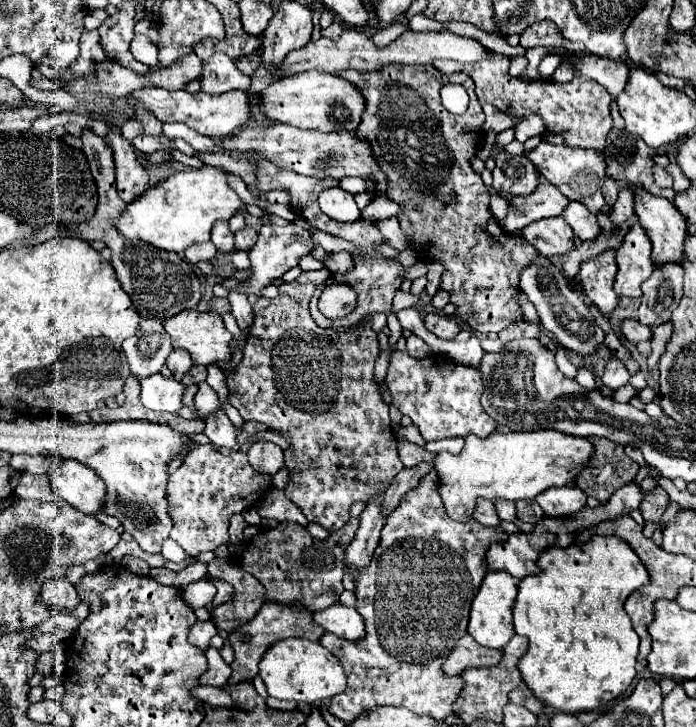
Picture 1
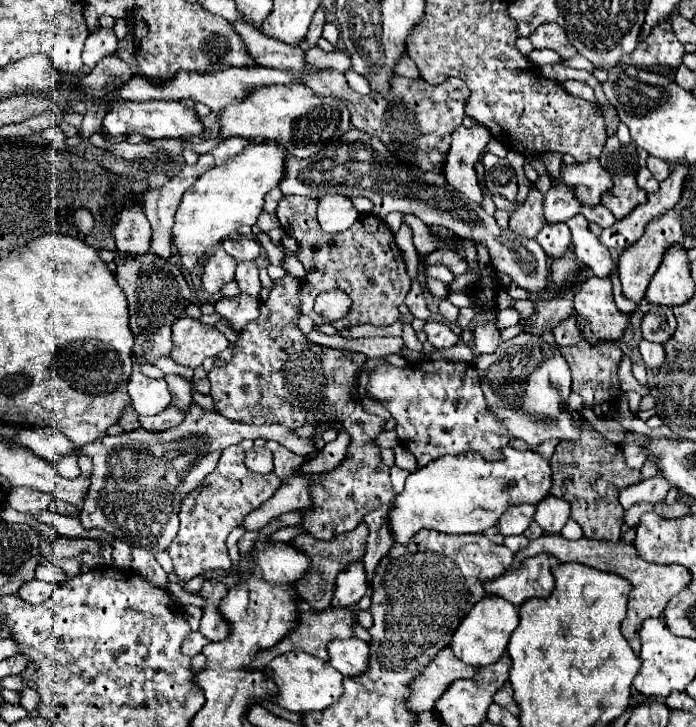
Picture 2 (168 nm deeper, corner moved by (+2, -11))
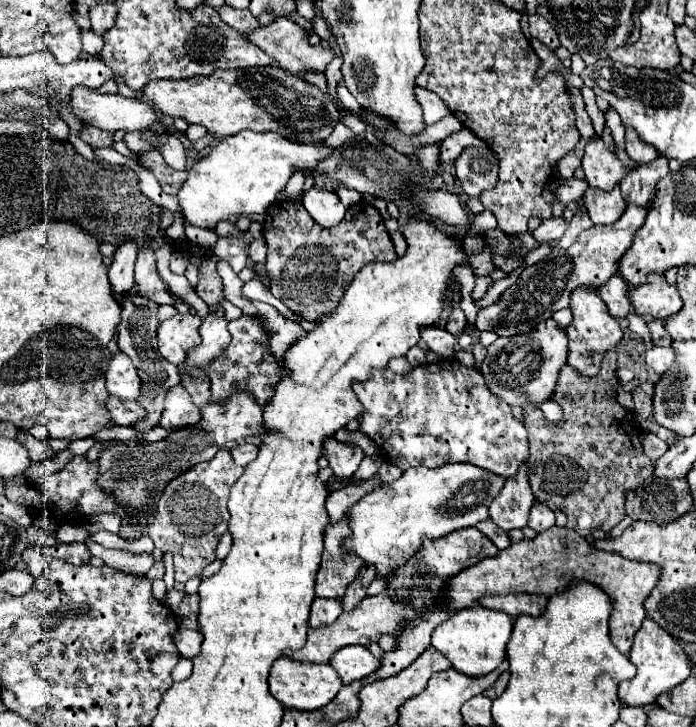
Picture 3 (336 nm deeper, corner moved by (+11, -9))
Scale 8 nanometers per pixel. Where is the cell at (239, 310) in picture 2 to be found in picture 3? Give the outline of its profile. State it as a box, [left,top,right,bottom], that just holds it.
[180,314,232,372]

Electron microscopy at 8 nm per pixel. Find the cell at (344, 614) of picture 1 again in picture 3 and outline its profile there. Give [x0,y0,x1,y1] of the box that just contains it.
[330,646,380,684]

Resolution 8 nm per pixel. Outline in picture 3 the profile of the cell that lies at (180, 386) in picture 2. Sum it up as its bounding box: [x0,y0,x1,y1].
[160,384,200,430]

